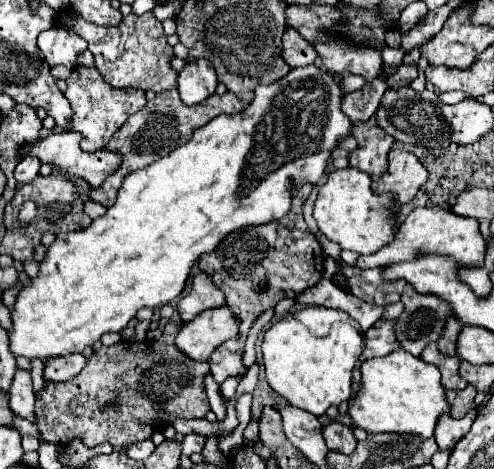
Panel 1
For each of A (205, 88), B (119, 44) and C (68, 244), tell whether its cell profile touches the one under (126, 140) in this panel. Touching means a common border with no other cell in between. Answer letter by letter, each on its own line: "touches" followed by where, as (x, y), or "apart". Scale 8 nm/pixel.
A: touches (181, 99)
B: touches (165, 90)
C: touches (149, 165)

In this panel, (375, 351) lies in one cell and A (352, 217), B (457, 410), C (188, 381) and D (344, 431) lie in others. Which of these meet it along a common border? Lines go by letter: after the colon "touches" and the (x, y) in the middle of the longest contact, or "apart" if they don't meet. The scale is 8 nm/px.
A: apart
B: apart
C: apart
D: apart

